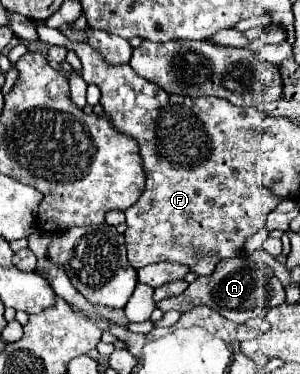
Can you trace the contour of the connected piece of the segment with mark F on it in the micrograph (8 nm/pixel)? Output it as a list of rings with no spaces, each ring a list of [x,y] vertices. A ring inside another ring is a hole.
[[[38,26],[38,36],[46,44],[54,42],[56,46],[72,50],[82,60],[82,78],[100,88],[104,114],[112,120],[114,128],[136,138],[140,144],[140,156],[148,178],[144,194],[126,210],[128,230],[124,236],[130,264],[134,268],[144,268],[158,262],[180,262],[190,266],[192,272],[208,276],[220,260],[240,256],[238,252],[242,250],[246,238],[260,230],[266,224],[266,216],[282,202],[274,200],[274,192],[268,192],[268,188],[262,188],[256,181],[256,160],[260,154],[260,138],[264,134],[262,124],[266,114],[258,108],[238,108],[222,98],[168,94],[160,86],[140,78],[128,64],[106,64],[106,60],[102,60],[88,42],[70,42],[64,34],[46,26]]]

